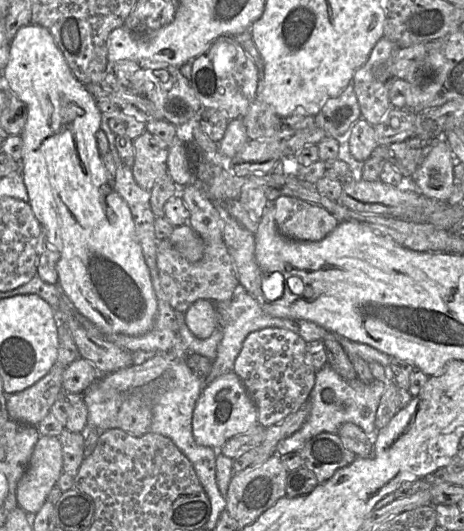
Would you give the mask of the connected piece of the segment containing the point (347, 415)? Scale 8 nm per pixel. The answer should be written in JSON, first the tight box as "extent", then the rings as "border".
{"extent":[275,362,394,455],"border":[[[327,362],[320,370],[316,371],[315,385],[309,398],[309,416],[306,422],[298,431],[277,444],[275,454],[286,455],[290,452],[300,451],[311,438],[323,432],[337,434],[340,427],[347,422],[356,424],[367,435],[371,435],[374,443],[378,436],[375,426],[377,409],[382,395],[394,382],[392,368],[386,367],[384,370],[386,380],[375,379],[366,383],[359,377],[353,380],[344,379]]]}

